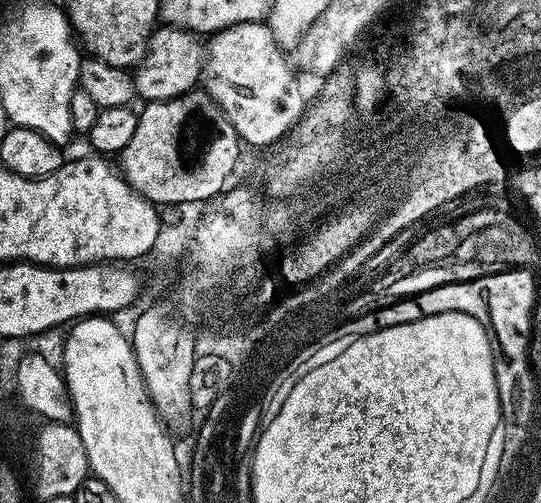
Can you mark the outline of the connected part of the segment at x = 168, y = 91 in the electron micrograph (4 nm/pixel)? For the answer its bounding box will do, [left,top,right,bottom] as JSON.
[134,26,205,101]

